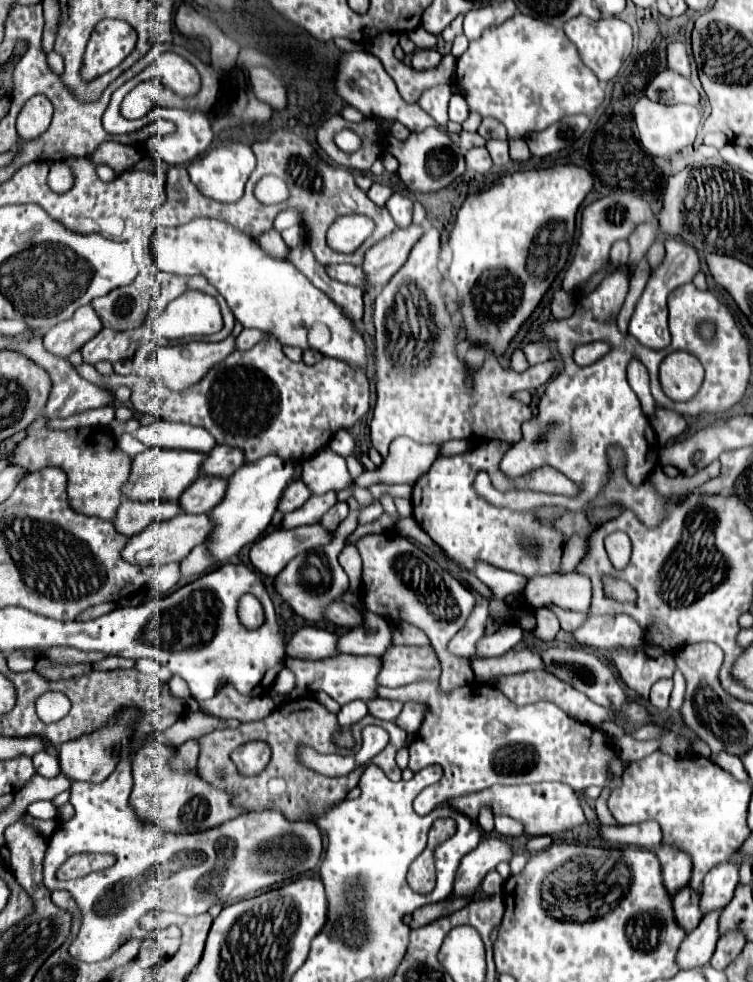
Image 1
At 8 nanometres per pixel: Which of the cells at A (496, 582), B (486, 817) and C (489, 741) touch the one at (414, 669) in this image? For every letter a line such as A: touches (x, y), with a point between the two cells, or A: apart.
A: apart
B: apart
C: touches (408, 683)

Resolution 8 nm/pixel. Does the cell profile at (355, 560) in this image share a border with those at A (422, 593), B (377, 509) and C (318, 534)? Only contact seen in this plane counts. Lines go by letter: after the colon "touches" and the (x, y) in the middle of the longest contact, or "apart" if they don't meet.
A: touches (362, 565)
B: apart
C: apart

